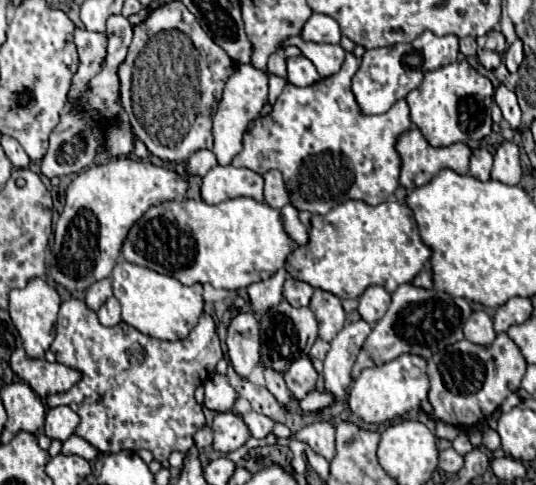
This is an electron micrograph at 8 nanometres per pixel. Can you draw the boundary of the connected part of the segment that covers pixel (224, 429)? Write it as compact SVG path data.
M234 412L216 414L212 422L212 434L214 434L212 446L222 454L238 450L250 436L246 424Z

